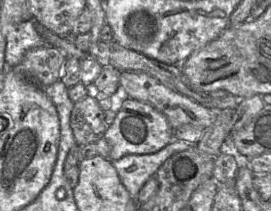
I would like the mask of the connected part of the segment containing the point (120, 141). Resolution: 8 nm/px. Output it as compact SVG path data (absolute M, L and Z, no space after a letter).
M126 98L113 123L104 133L110 146L110 160L121 159L130 154L153 154L168 145L174 138L174 129L163 113L148 103Z

